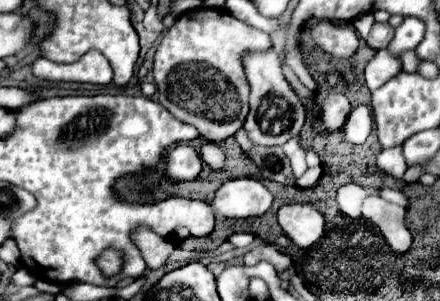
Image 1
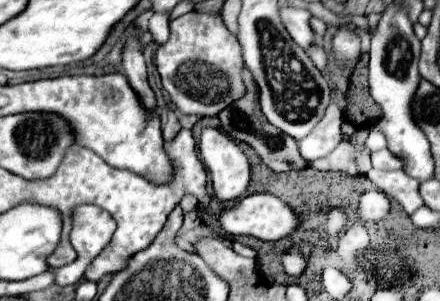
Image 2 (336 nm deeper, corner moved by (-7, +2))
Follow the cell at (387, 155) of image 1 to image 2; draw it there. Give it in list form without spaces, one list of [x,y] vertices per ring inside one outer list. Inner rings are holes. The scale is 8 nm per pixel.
[[[340,142],[340,146],[330,152],[328,156],[308,162],[310,168],[319,171],[340,171],[350,176],[358,176],[358,160],[356,160],[356,148],[348,142]]]

